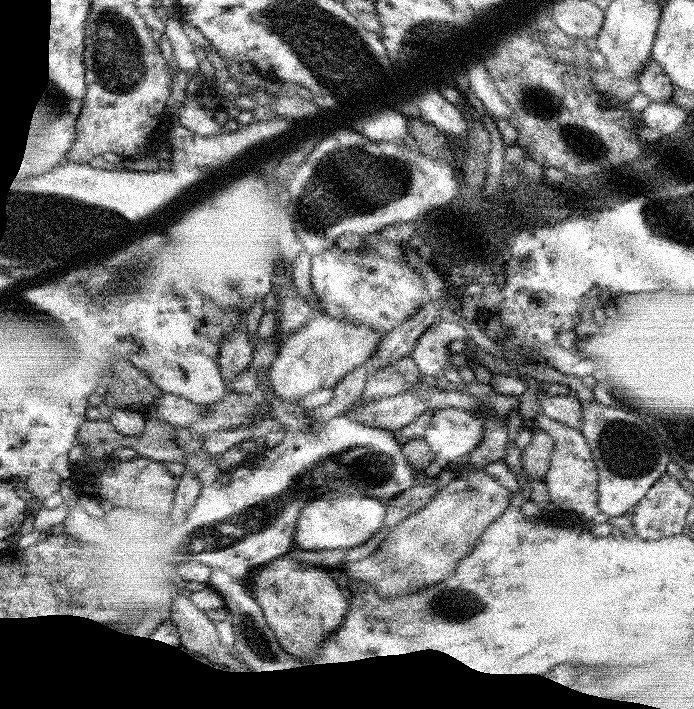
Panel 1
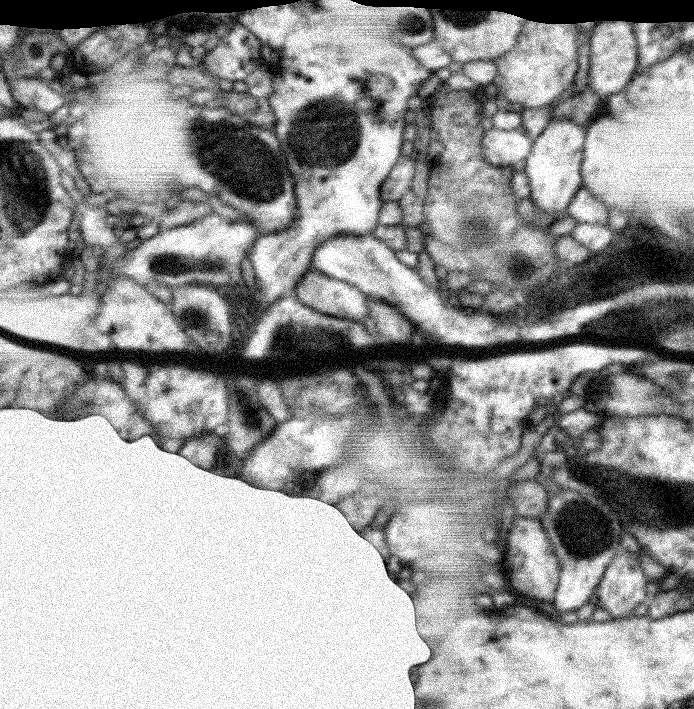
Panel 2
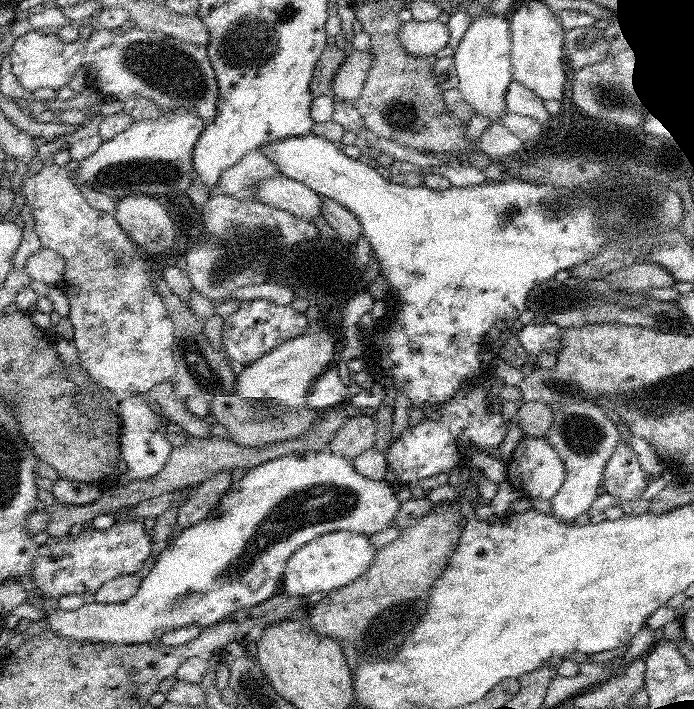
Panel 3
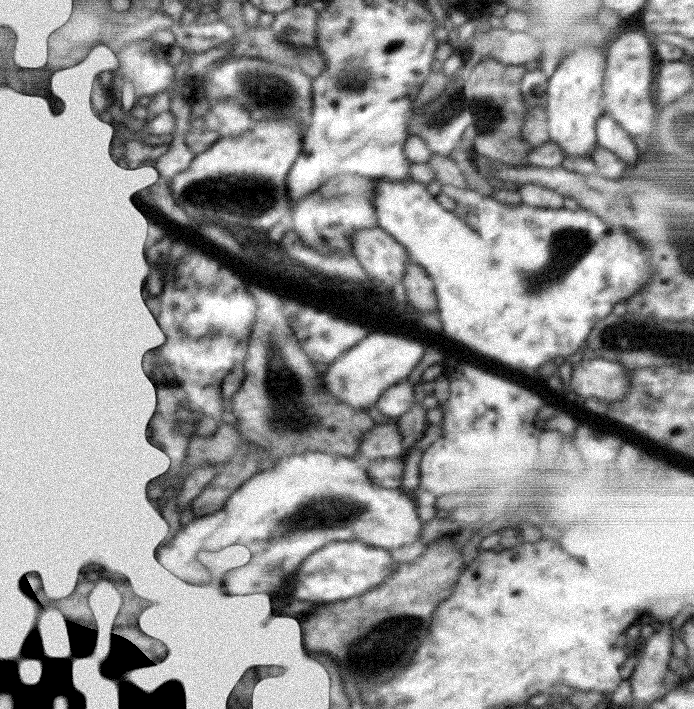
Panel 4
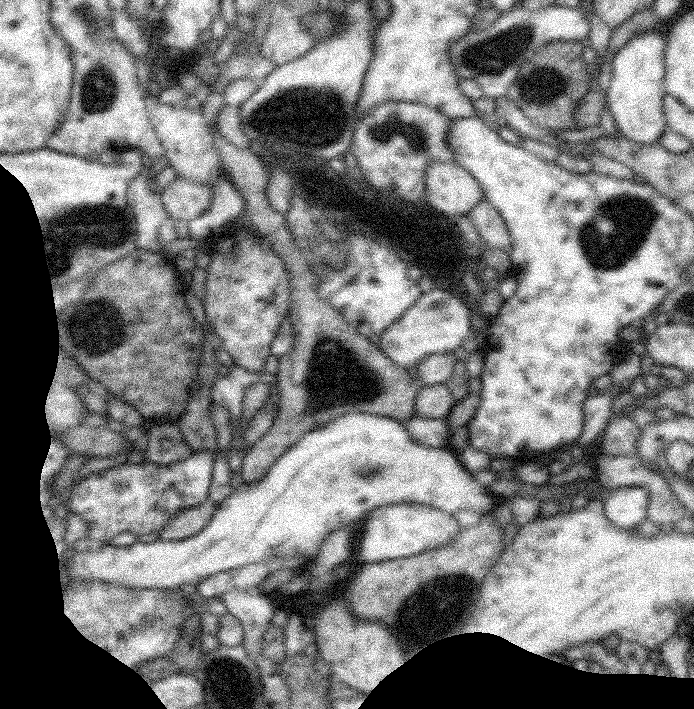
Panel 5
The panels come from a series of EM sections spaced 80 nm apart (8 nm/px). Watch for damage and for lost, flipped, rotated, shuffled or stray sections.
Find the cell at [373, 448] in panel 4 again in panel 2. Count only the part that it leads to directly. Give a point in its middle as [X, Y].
[356, 515]

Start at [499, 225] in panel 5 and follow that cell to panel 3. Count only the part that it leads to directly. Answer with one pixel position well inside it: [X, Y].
[347, 228]

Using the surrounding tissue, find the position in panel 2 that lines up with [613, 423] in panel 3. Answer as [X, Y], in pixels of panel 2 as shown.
[615, 521]

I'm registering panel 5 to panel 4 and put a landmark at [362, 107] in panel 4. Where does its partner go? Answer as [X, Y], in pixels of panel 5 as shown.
[416, 45]

